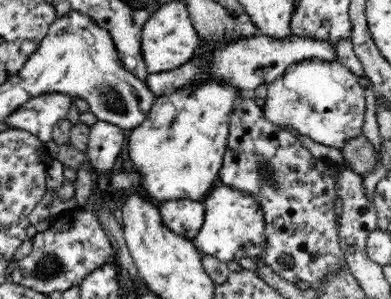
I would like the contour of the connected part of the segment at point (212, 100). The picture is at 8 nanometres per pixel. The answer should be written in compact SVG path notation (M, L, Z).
M211 80L172 91L167 95L156 96L147 119L132 128L127 145L133 168L141 174L139 189L144 197L158 204L172 199L189 198L202 201L215 186L215 179L223 163L229 135L230 116L237 99L246 94L243 90L221 80Z

